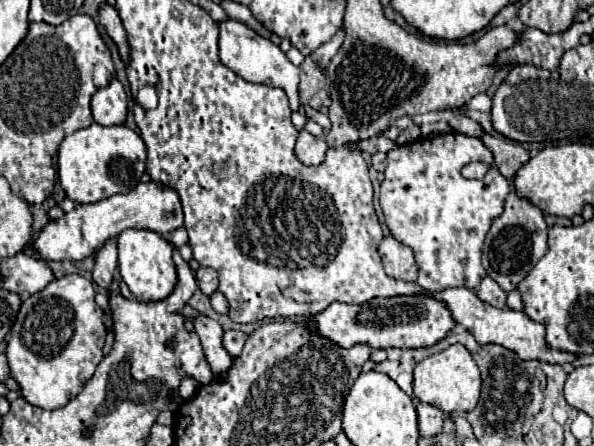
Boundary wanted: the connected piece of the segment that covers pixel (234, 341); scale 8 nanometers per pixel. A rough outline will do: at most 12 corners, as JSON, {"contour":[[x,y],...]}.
{"contour":[[240,330],[224,334],[224,346],[232,358],[242,352],[246,334]]}

